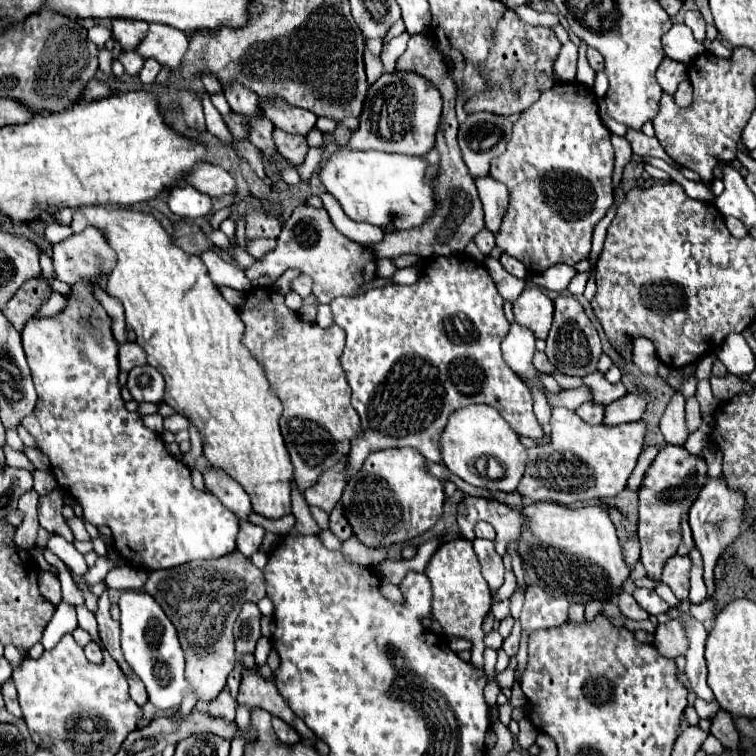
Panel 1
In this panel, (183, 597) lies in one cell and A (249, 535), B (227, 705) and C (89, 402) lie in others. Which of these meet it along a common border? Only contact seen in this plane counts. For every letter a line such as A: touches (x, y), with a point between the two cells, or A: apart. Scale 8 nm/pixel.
A: touches (243, 553)
B: touches (216, 695)
C: touches (194, 559)

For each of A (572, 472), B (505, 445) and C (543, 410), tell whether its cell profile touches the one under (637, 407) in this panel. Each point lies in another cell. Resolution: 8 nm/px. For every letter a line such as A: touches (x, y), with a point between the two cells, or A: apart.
A: touches (621, 424)
B: apart
C: apart

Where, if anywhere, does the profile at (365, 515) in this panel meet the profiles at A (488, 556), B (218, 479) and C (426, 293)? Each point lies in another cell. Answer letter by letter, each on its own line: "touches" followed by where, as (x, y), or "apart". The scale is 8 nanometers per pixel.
A: apart
B: apart
C: touches (384, 449)

